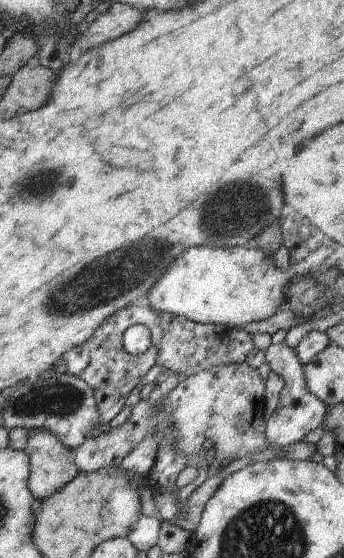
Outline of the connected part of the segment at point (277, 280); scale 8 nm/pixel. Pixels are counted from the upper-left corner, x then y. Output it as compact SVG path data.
M192 247L186 249L165 270L150 289L146 302L174 317L186 317L202 324L224 324L227 328L270 318L286 305L290 281L263 250L246 247Z

